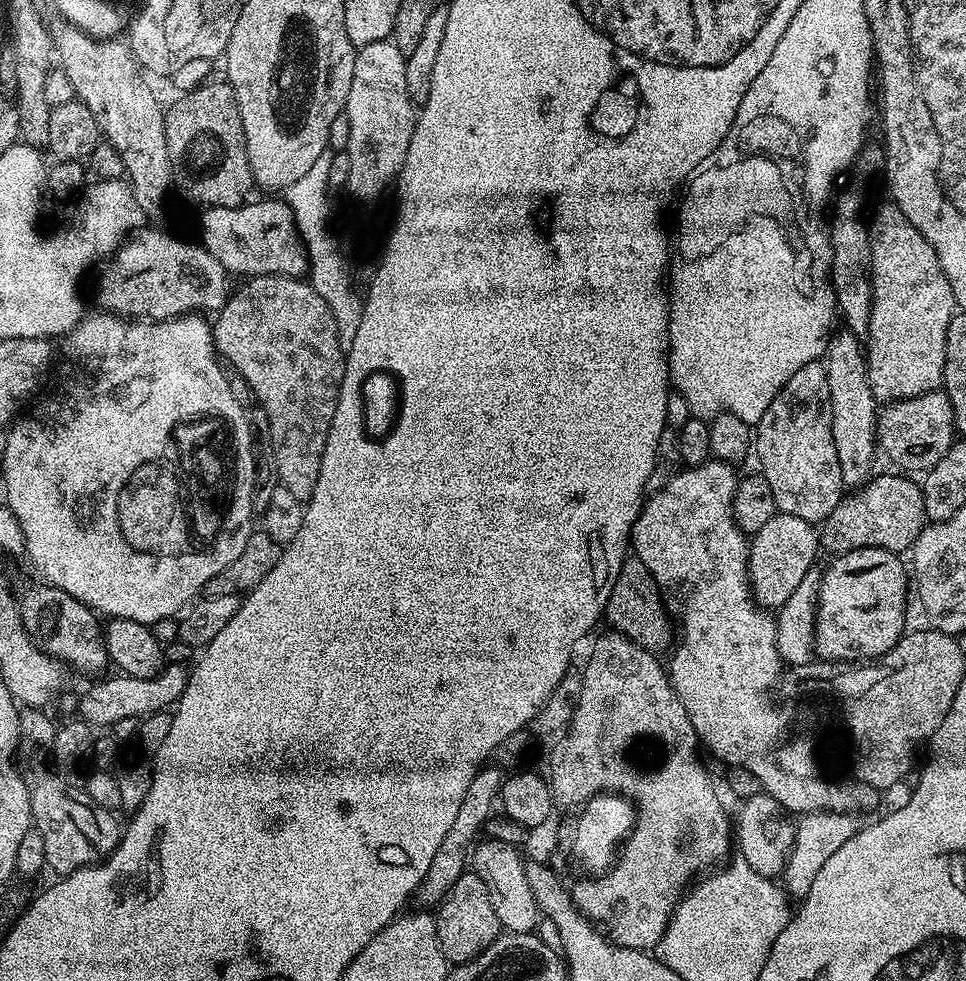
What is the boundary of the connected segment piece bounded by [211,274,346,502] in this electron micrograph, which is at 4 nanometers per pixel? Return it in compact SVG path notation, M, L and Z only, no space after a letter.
M266 274L253 276L241 284L244 285L237 292L235 289L220 311L215 313L211 325L212 343L217 353L225 361L228 359L233 369L241 372L255 403L269 418L279 487L290 490L294 498L306 502L314 494L314 486L318 486L322 450L326 450L326 438L330 434L330 422L334 422L334 406L338 406L342 386L346 353L338 342L338 326L334 326L330 306L322 302L322 294L318 294L307 279Z

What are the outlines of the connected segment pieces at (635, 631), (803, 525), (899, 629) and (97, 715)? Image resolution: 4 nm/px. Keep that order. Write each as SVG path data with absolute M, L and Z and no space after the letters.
M625 558L620 570L621 574L614 582L610 590L610 598L604 607L603 619L609 620L612 623L609 625L615 631L630 638L635 644L640 644L653 654L659 653L659 648L666 647L667 649L674 640L674 620L666 607L665 597L659 586L640 560Z
M785 512L772 516L760 532L751 537L748 546L748 582L752 586L753 596L765 609L779 609L786 602L786 598L794 594L798 582L802 582L802 578L806 578L808 571L817 563L816 552L818 553L818 532L813 521L794 518L794 514Z
M863 548L858 551L850 551L837 555L835 560L828 568L824 568L821 573L819 586L819 598L816 606L816 626L815 626L815 646L816 652L819 655L824 655L828 658L840 658L848 660L850 658L858 658L857 660L866 660L869 658L879 658L890 651L900 640L906 630L906 596L910 594L910 578L908 575L907 565L897 553L881 548Z
M167 663L156 676L150 678L134 678L123 674L108 678L94 685L86 694L86 698L78 704L79 715L95 727L110 728L119 719L148 716L150 713L163 711L175 705L184 693L188 681L188 670L183 663Z

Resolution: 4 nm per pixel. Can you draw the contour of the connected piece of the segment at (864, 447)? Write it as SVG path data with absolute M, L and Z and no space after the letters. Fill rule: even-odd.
M847 330L835 331L829 337L824 365L830 389L831 429L843 480L847 487L861 487L874 472L878 402L869 386L867 357L859 337Z

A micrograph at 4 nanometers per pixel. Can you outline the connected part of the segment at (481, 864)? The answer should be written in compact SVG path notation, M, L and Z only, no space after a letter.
M484 838L471 849L471 871L486 882L486 890L490 890L490 902L494 902L494 914L498 914L501 929L509 932L532 932L536 919L541 919L542 913L536 907L536 895L530 890L530 882L526 882L524 865L525 857L520 857L517 845L504 841Z

